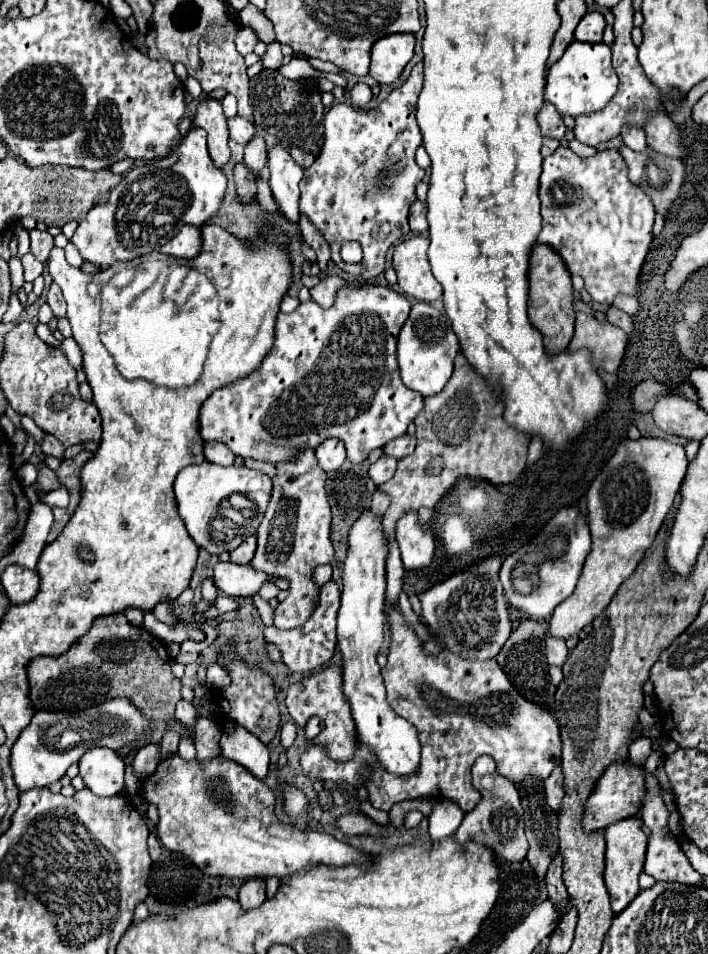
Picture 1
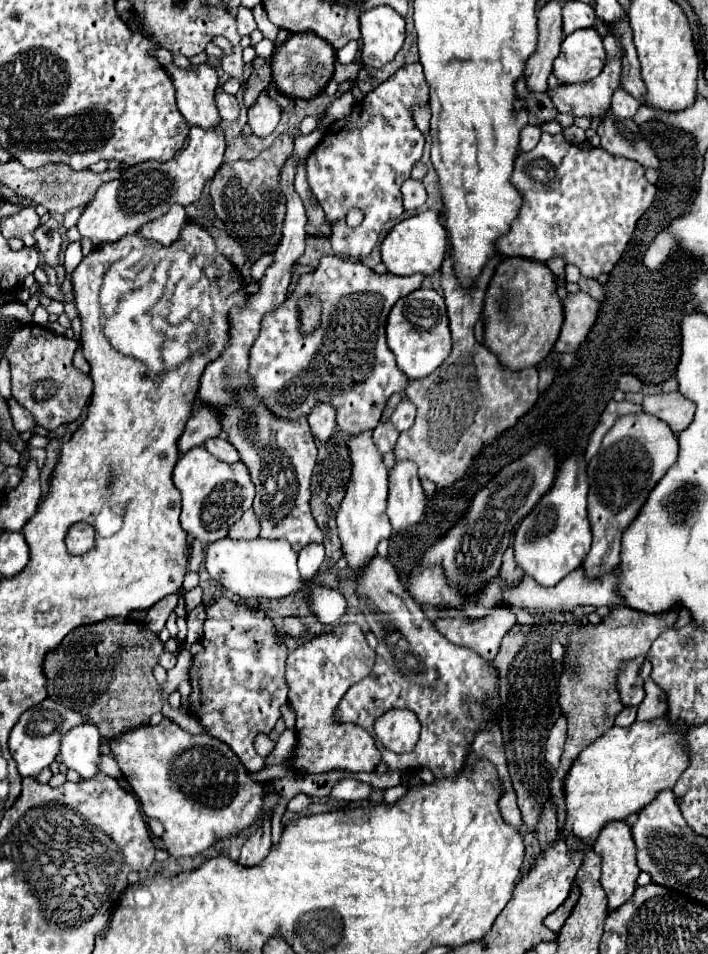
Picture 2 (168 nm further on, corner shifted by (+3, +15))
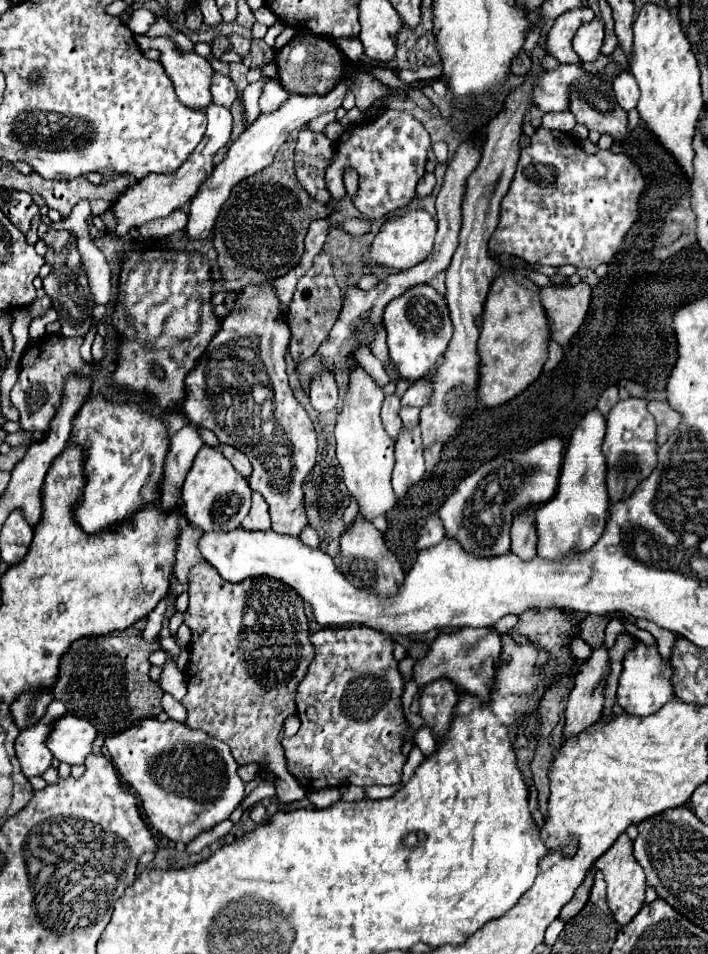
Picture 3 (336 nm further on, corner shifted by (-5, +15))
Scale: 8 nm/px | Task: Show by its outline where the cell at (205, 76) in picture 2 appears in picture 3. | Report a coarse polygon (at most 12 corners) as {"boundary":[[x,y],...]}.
{"boundary":[[137,36],[139,48],[161,52],[183,106],[205,110],[211,104],[209,60],[177,50],[159,36]]}

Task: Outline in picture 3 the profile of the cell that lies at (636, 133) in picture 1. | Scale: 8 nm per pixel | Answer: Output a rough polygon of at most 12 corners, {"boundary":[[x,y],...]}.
{"boundary":[[631,72],[613,80],[613,90],[623,110],[639,102],[639,86]]}

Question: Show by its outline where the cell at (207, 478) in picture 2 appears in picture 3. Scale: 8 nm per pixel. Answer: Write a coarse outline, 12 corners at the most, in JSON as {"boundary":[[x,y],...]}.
{"boundary":[[203,444],[183,484],[187,520],[231,532],[251,508],[247,478]]}

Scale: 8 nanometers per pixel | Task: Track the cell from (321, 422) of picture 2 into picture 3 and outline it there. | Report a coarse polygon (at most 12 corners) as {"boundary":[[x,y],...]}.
{"boundary":[[331,372],[315,378],[309,388],[311,406],[331,412],[339,402]]}

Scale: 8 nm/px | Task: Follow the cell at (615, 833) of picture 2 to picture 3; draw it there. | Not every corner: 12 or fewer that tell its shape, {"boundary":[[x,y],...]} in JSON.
{"boundary":[[621,834],[595,862],[607,904],[627,924],[645,904],[645,874]]}

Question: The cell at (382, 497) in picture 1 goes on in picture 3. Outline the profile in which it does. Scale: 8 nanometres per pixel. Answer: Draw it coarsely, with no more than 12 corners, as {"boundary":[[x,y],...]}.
{"boundary":[[401,408],[403,426],[415,428],[419,422],[417,408]]}

